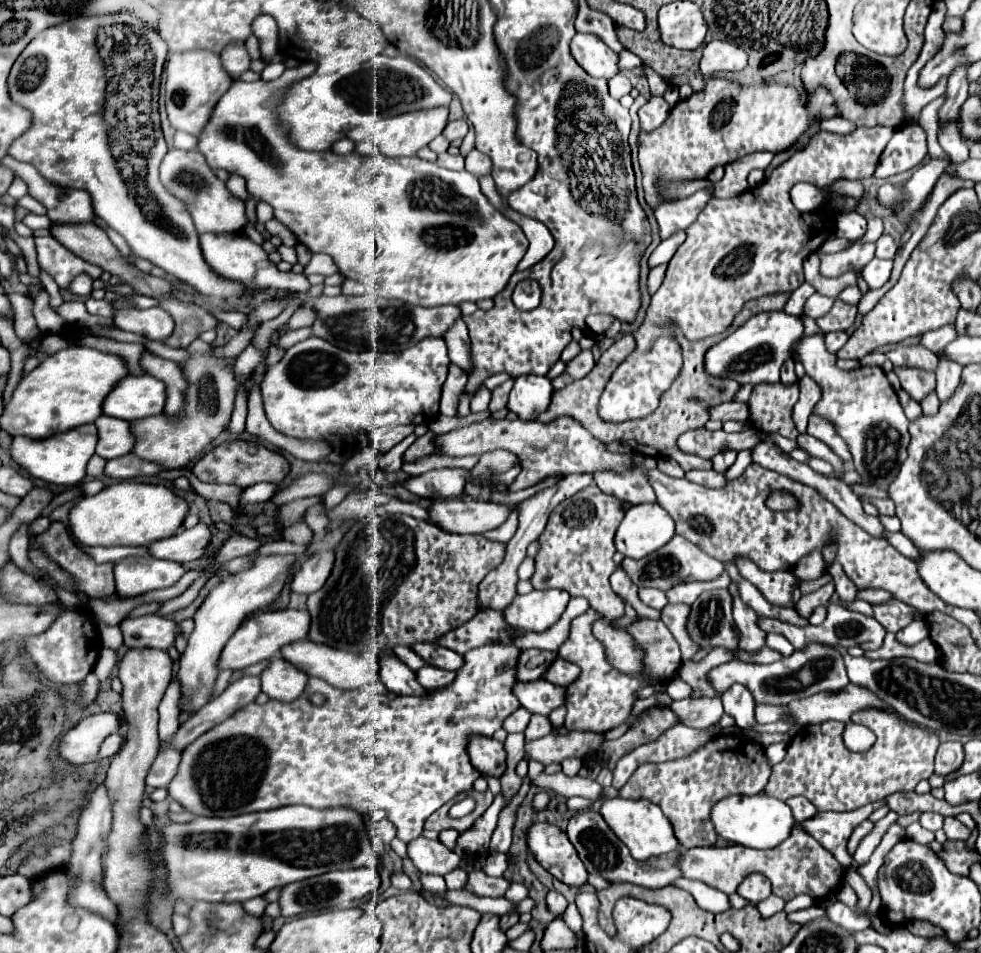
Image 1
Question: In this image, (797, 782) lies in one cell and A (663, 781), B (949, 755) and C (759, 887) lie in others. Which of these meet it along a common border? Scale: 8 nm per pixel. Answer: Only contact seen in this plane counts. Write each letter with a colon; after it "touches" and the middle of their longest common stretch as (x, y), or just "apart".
A: touches (768, 778)
B: touches (935, 755)
C: apart

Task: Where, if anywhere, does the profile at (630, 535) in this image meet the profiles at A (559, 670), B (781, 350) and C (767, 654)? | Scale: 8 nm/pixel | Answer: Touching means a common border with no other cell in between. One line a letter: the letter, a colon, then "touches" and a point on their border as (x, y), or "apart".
A: apart
B: apart
C: apart

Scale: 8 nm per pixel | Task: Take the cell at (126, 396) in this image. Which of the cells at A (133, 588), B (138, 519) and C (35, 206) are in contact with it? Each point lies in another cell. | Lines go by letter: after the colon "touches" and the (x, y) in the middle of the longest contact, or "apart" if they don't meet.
A: apart
B: apart
C: apart

